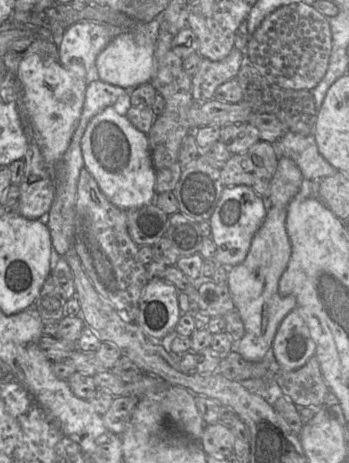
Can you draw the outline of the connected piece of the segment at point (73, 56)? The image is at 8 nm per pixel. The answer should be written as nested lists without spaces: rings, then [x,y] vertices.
[[[76,22],[62,34],[58,44],[58,61],[63,66],[81,65],[89,82],[91,76],[95,76],[97,56],[121,33],[122,28],[107,23]]]

